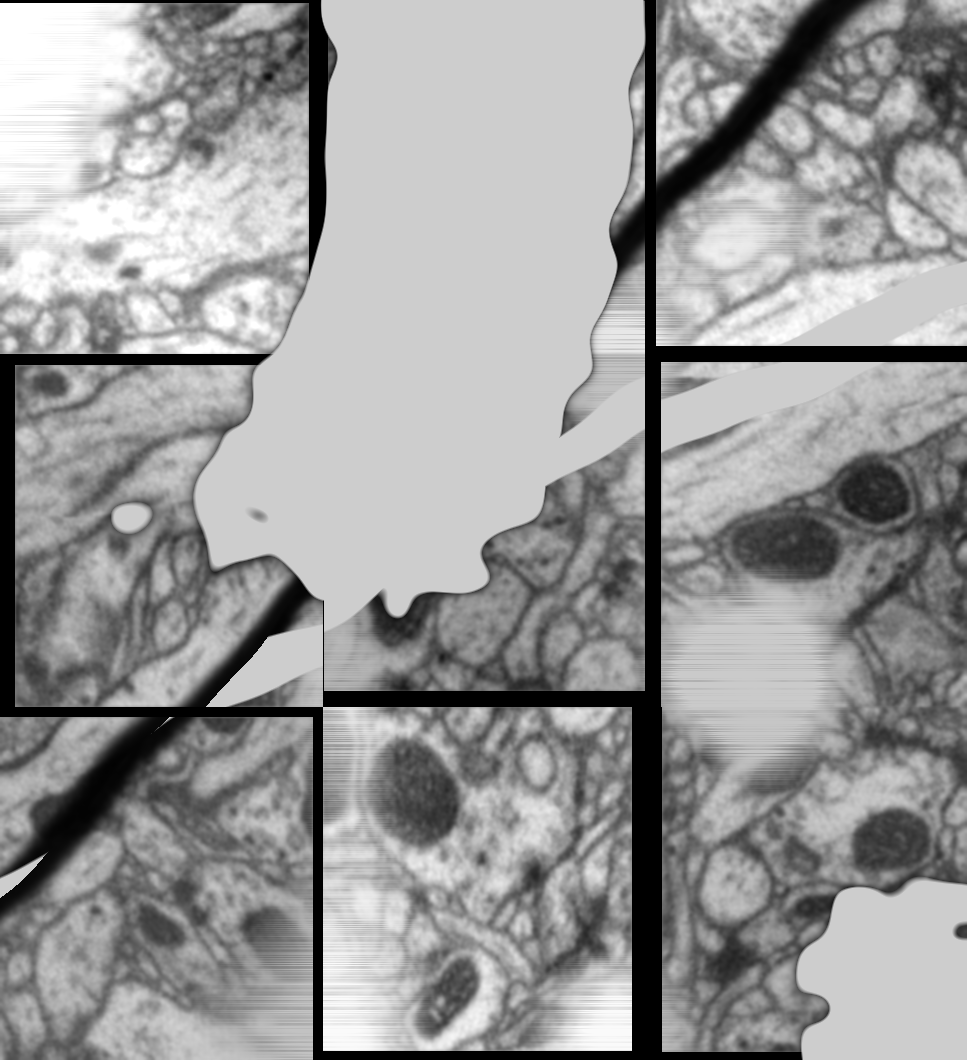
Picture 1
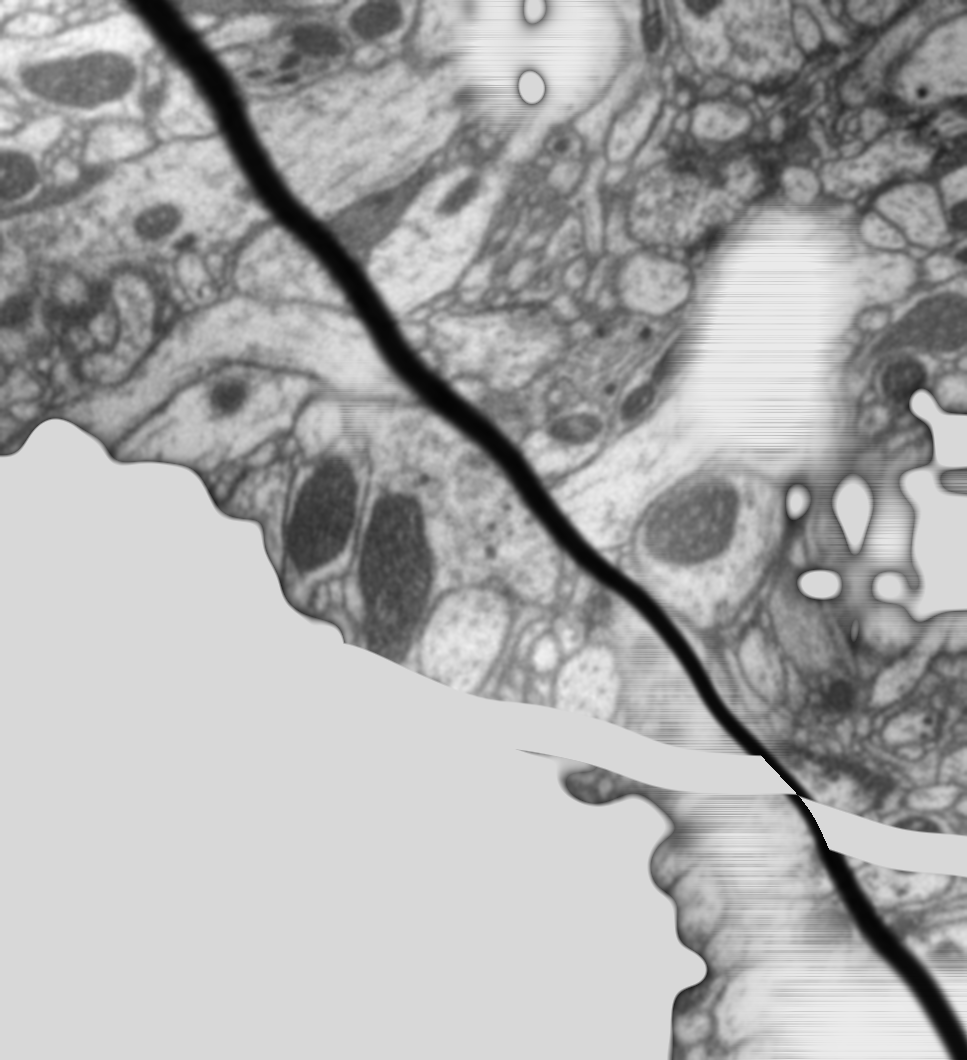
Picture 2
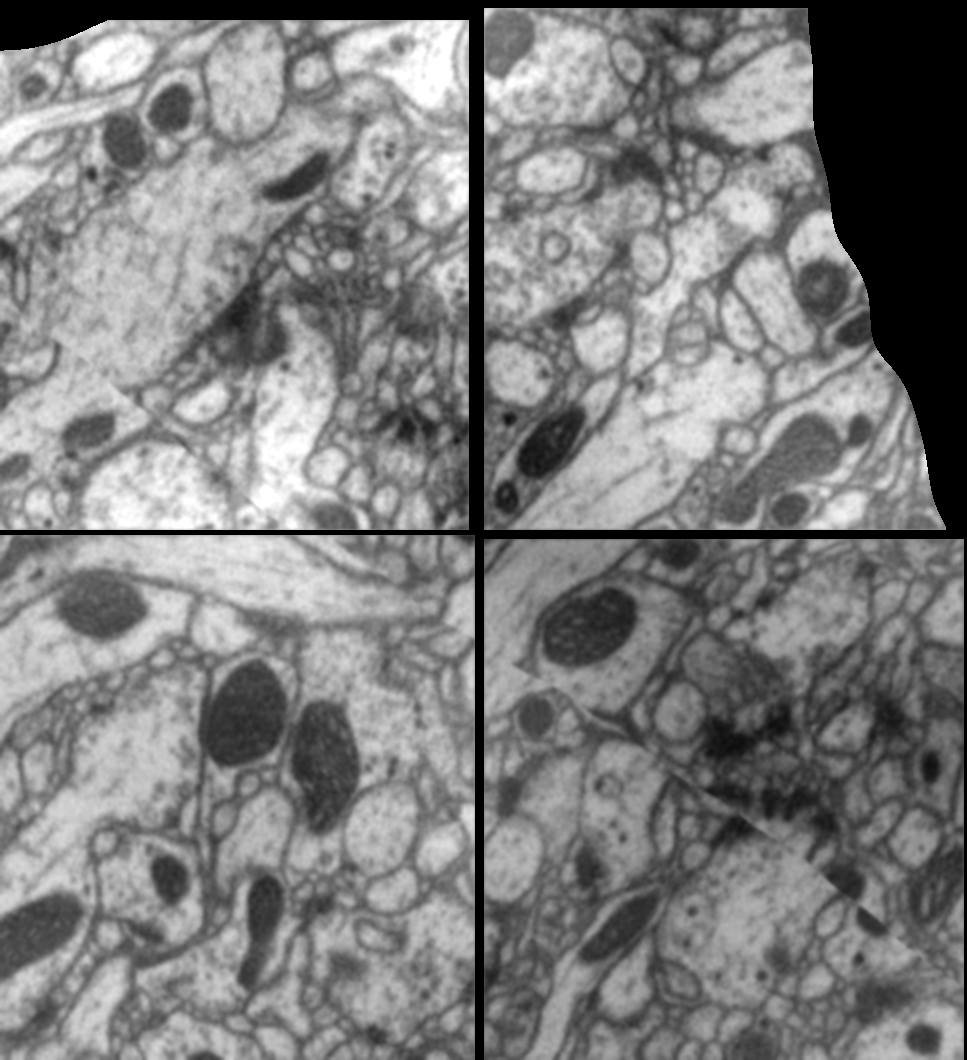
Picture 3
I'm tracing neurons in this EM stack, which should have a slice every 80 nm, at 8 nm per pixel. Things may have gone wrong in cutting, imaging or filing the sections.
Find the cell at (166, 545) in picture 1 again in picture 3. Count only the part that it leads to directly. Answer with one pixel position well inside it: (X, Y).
(11, 789)

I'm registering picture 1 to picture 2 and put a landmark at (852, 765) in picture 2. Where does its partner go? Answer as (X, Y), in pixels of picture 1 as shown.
(940, 740)

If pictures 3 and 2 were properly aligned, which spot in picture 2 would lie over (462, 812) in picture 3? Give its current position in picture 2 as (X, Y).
(552, 625)

